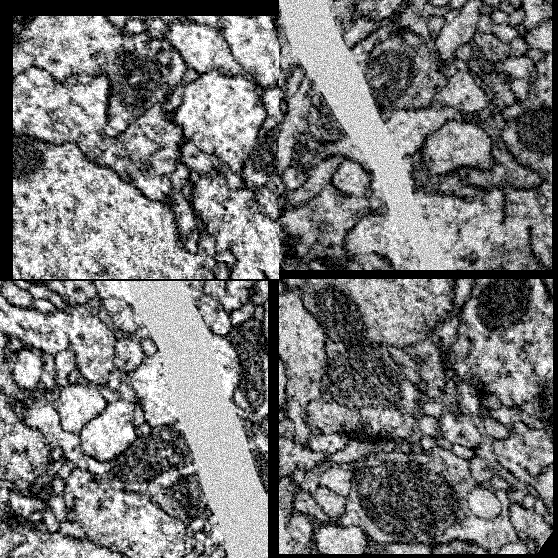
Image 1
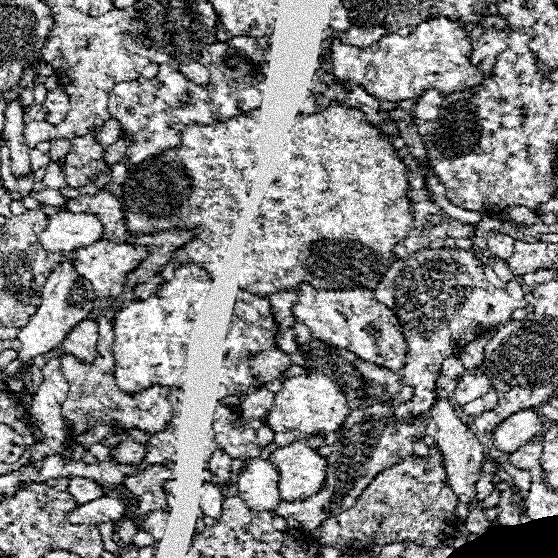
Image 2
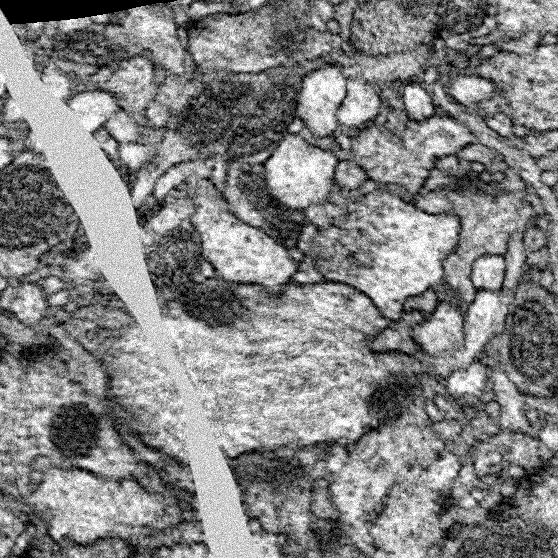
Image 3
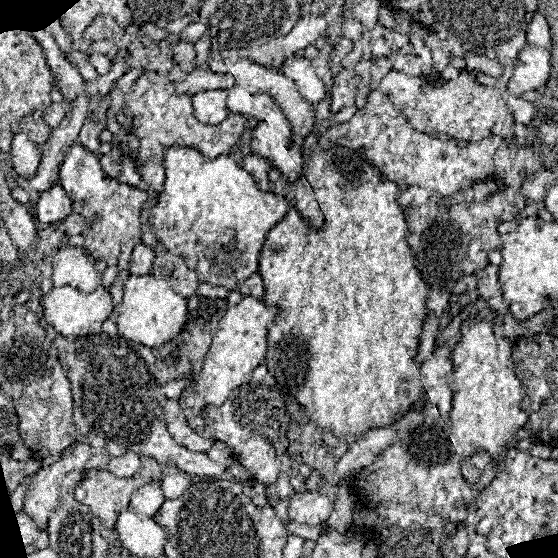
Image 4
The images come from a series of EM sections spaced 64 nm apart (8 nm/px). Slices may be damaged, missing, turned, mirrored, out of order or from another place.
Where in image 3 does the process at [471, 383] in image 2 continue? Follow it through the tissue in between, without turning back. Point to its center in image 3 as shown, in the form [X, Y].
[134, 156]

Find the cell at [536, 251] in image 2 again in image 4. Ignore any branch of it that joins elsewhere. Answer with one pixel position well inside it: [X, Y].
[312, 507]

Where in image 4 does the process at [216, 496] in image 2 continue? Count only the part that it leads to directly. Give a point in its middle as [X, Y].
[56, 203]

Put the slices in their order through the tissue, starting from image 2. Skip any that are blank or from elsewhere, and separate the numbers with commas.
2, 1, 3, 4

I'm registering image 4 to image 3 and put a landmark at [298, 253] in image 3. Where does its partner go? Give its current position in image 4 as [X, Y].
[231, 295]

